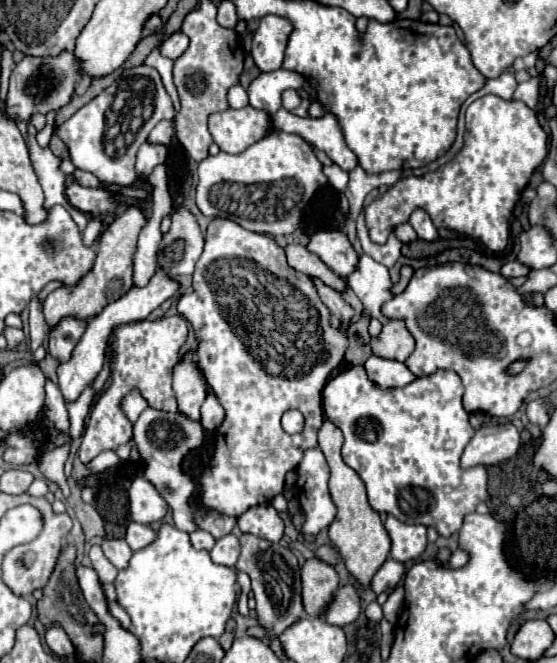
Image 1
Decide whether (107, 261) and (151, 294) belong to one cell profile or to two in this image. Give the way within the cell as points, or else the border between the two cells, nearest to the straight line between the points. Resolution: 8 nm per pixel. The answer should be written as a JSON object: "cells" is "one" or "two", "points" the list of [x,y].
{"cells":"two","points":[[87,321],[100,314],[112,301],[118,300],[127,294],[134,285]]}

